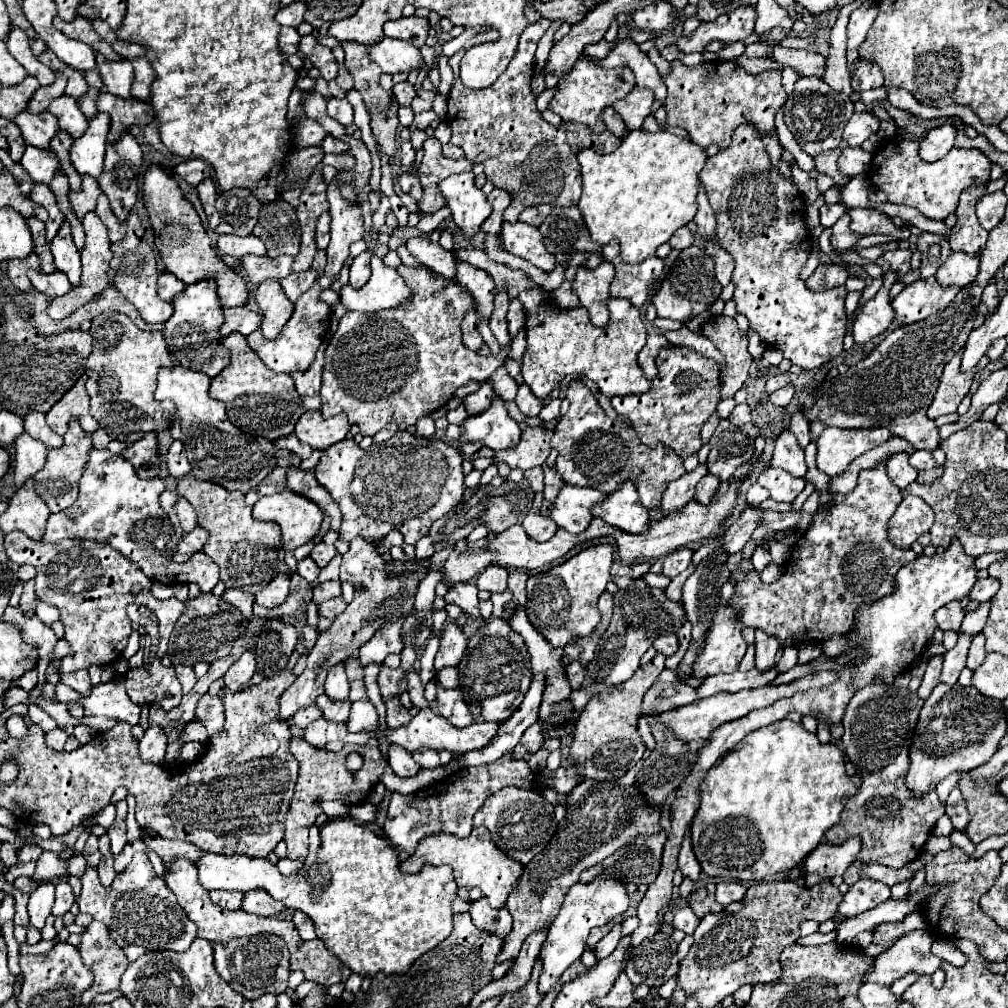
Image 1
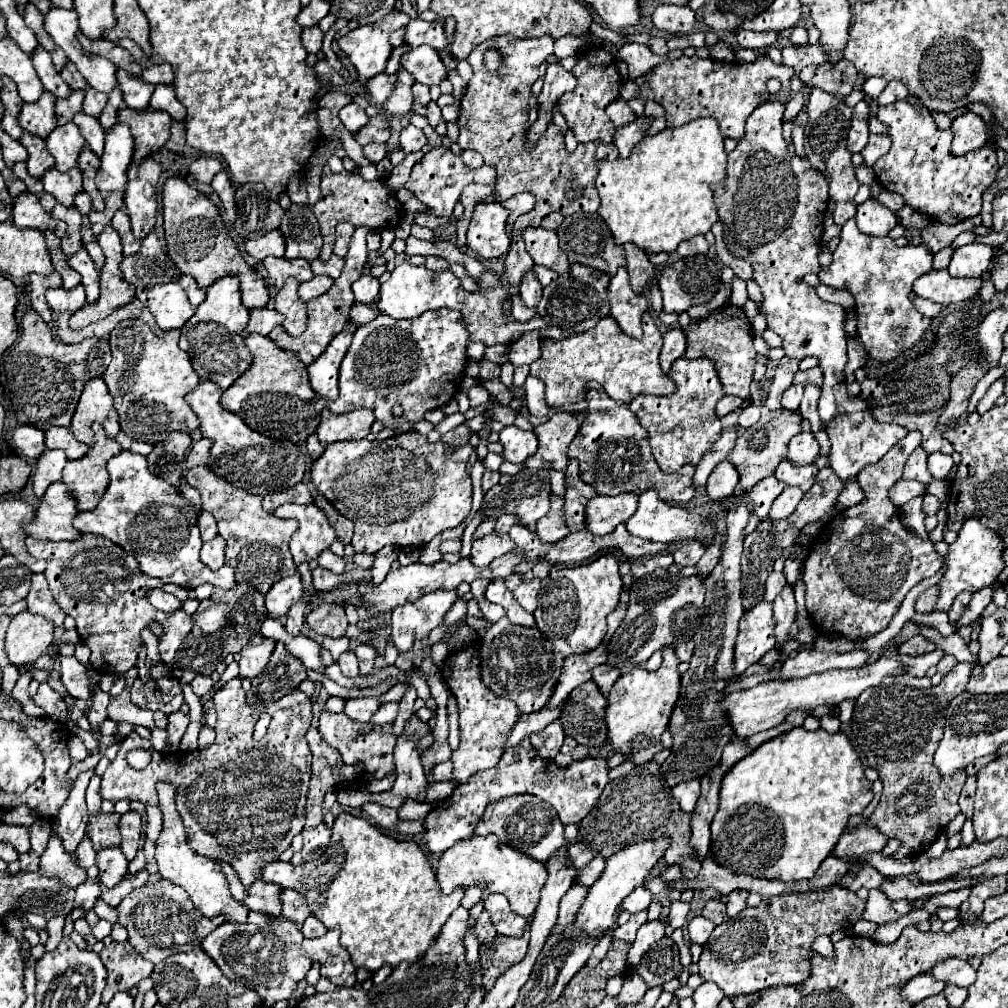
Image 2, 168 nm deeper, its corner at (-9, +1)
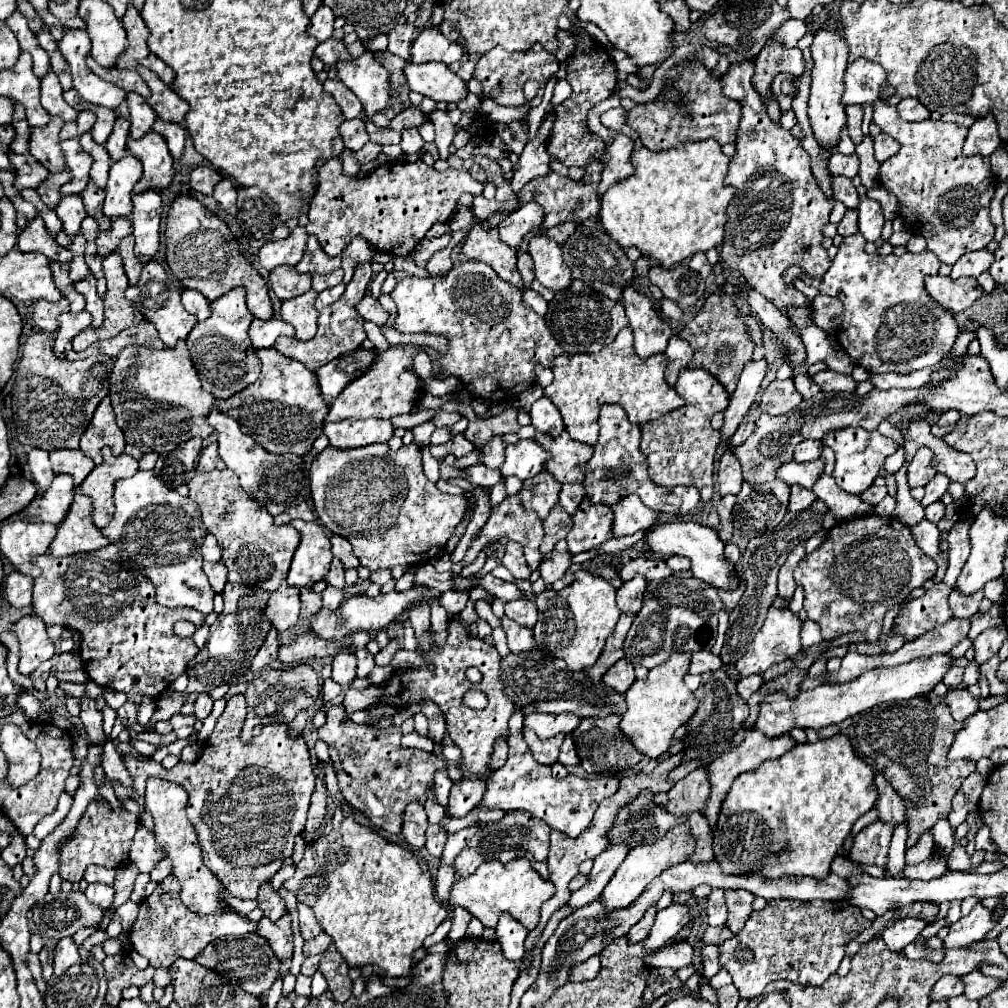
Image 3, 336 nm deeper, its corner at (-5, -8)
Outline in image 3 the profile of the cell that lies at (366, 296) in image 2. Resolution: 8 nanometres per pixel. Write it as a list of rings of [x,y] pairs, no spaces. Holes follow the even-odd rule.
[[[367,291],[365,297],[359,301],[357,311],[359,311],[359,315],[361,315],[363,319],[369,319],[369,321],[373,321],[373,323],[377,323],[377,325],[381,325],[381,323],[385,323],[385,321],[389,319],[389,313],[381,307],[381,303],[379,303],[369,291]]]

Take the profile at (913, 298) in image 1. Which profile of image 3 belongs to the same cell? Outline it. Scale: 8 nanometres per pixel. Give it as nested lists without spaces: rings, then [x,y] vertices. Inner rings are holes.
[[[933,275],[933,277],[925,279],[925,289],[935,303],[939,303],[943,309],[955,311],[955,313],[965,311],[983,295],[981,285],[973,277],[955,281],[951,277]]]

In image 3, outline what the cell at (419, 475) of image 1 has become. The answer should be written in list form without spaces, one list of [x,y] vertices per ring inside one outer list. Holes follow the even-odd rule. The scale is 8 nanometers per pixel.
[[[376,443],[368,445],[366,447],[357,447],[357,449],[335,449],[335,447],[327,447],[325,451],[321,451],[313,463],[311,463],[311,469],[309,469],[309,481],[311,481],[311,497],[313,497],[313,505],[315,505],[315,511],[321,519],[321,523],[331,531],[331,533],[337,533],[345,539],[351,541],[353,545],[353,553],[355,557],[359,559],[361,565],[365,565],[369,571],[375,571],[375,569],[391,569],[395,565],[423,565],[427,563],[429,559],[433,559],[437,553],[441,553],[445,549],[445,543],[449,541],[449,537],[453,535],[453,529],[457,527],[457,523],[463,519],[465,515],[465,497],[455,497],[455,495],[445,495],[441,493],[435,483],[431,483],[425,475],[423,475],[423,463],[421,463],[421,453],[419,453],[419,447],[415,443],[409,443],[409,445],[401,445],[397,451],[391,451],[386,443]]]

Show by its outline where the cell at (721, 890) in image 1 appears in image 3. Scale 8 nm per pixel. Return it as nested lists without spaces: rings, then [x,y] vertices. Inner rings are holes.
[[[737,889],[737,891],[725,891],[725,899],[727,899],[727,907],[729,907],[727,927],[729,927],[733,933],[737,933],[737,931],[745,925],[747,917],[749,917],[751,911],[753,911],[753,907],[751,907],[753,895],[751,895],[749,891]]]

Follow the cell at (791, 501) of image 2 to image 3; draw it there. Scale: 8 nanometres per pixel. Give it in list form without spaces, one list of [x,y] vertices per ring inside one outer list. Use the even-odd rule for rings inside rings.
[[[793,485],[793,487],[791,487],[791,497],[789,497],[789,511],[793,511],[793,513],[803,511],[803,509],[807,509],[815,499],[817,499],[817,495],[815,495],[813,491]]]

